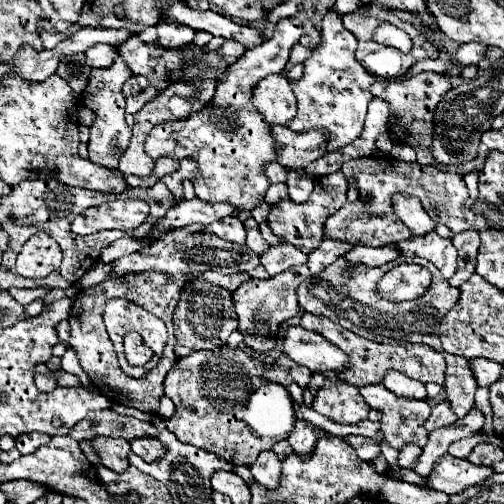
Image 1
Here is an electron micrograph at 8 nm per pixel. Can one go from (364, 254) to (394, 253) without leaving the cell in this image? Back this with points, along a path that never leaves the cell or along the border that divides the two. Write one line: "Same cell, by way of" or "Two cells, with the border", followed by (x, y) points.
Same cell, by way of (379, 255)

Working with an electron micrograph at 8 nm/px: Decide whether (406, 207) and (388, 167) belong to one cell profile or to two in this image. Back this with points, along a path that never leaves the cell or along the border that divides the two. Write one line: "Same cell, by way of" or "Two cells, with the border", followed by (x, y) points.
Two cells, with the border (395, 213), (392, 200), (393, 195), (416, 197), (420, 199), (422, 208), (426, 210), (430, 218), (436, 223)

